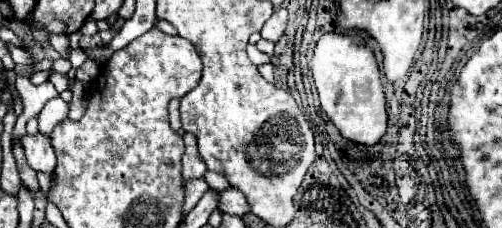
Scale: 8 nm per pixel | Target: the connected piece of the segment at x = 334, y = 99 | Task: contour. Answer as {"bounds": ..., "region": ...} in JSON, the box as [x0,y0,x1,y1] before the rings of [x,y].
{"bounds":[309,33,387,145],"region":[[[325,33],[315,45],[313,59],[309,65],[317,91],[321,109],[335,123],[339,133],[361,145],[375,145],[387,129],[385,93],[381,85],[381,73],[373,49],[359,35]]]}

